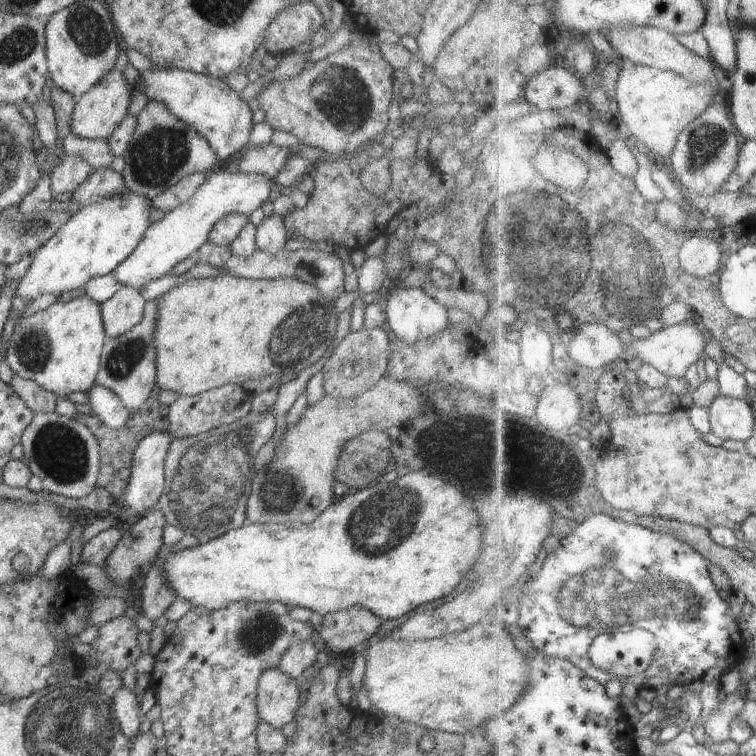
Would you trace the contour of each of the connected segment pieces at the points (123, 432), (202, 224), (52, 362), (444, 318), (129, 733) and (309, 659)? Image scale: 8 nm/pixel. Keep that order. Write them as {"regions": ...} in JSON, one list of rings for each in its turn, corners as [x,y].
{"regions":[[[[150,395],[145,403],[135,411],[129,411],[129,419],[123,427],[119,429],[108,428],[102,424],[94,415],[85,413],[78,413],[72,419],[85,424],[95,436],[96,442],[99,446],[99,475],[97,476],[97,486],[106,490],[111,498],[118,502],[122,499],[125,493],[125,488],[130,478],[130,470],[133,461],[133,452],[136,445],[145,437],[149,432],[154,431],[167,431],[169,423],[167,415],[168,406],[158,401],[158,398]]],[[[225,168],[212,170],[188,202],[149,224],[134,252],[112,274],[126,287],[138,290],[144,284],[147,286],[150,281],[176,271],[182,260],[196,255],[199,248],[208,242],[209,230],[220,217],[232,213],[249,217],[278,192],[278,184],[262,173],[228,172]]],[[[82,295],[67,302],[56,301],[41,311],[20,317],[9,327],[4,360],[14,374],[35,382],[56,396],[85,393],[95,384],[103,344],[104,330],[100,303]]],[[[393,286],[390,291],[392,291],[390,297],[384,301],[390,334],[403,340],[406,344],[435,335],[450,323],[447,315],[448,310],[438,304],[438,301],[428,295],[424,289]]],[[[125,685],[117,689],[112,698],[116,720],[120,725],[123,735],[128,738],[130,742],[140,733],[140,722],[143,721],[138,709],[139,703],[139,693],[131,691]]],[[[296,641],[288,647],[279,660],[279,669],[284,671],[289,677],[298,678],[305,668],[313,666],[316,661],[319,644],[312,641]]]]}

